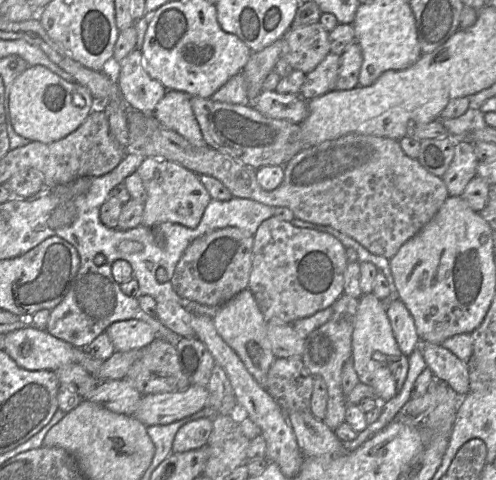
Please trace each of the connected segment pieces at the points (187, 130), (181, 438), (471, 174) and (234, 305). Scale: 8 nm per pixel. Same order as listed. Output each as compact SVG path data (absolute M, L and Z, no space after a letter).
M167 90L152 115L163 126L177 132L192 145L196 147L207 145L192 110L190 96L186 93Z
M210 417L186 423L180 427L175 435L172 452L181 453L199 449L208 442L212 428L213 423Z
M455 139L453 160L441 177L449 196L462 195L467 184L476 176L478 163L474 144L467 139Z
M248 289L241 291L219 306L212 319L220 337L234 350L254 379L265 387L268 370L276 357L267 337L267 321L259 309L253 293Z

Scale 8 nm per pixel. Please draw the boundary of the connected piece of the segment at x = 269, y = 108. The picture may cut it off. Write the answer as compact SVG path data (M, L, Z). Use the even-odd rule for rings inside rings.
M262 91L250 105L269 118L302 122L308 114L308 101L293 94L281 94L277 91Z

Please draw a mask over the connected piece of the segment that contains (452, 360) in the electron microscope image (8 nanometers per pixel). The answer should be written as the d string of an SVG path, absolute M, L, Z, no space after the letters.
M420 342L424 361L437 381L448 385L460 396L470 392L469 367L455 354L441 345Z

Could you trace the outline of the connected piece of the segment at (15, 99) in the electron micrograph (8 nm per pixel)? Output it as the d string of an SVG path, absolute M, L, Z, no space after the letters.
M42 65L28 66L13 82L9 93L10 121L14 131L41 143L58 141L76 130L96 107L89 90L66 81Z

